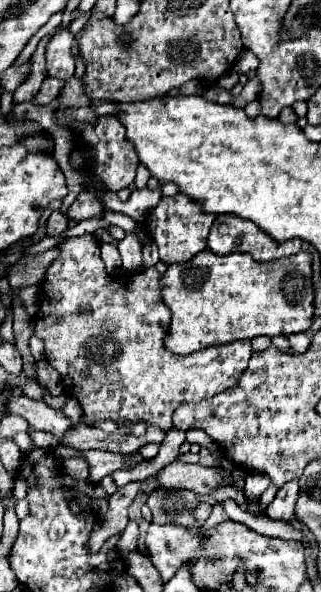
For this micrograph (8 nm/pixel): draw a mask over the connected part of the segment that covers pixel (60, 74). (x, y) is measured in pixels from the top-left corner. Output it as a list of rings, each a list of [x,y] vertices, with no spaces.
[[[61,30],[57,32],[45,50],[47,56],[47,74],[55,78],[71,78],[75,74],[75,58],[71,54],[73,46],[73,32]]]

